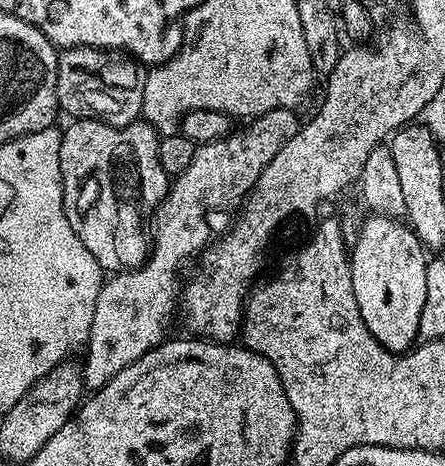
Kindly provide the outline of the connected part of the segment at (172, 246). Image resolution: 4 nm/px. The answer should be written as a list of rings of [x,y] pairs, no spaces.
[[[238,131],[231,132],[230,136],[219,141],[209,141],[207,145],[199,145],[194,150],[194,158],[188,163],[184,172],[173,178],[166,198],[158,204],[152,218],[153,228],[170,229],[170,233],[154,233],[150,246],[150,255],[138,269],[123,271],[117,275],[110,275],[103,280],[100,291],[96,295],[96,311],[92,311],[90,324],[90,338],[86,340],[84,352],[86,361],[81,362],[82,388],[86,391],[103,389],[109,381],[124,367],[139,361],[142,356],[161,345],[167,340],[166,328],[174,317],[174,304],[180,301],[180,281],[178,285],[178,272],[182,264],[190,256],[201,254],[208,243],[206,238],[206,204],[209,201],[226,201],[229,197],[245,198],[262,174],[262,165],[241,165],[238,162],[238,148],[246,141],[246,137]]]

